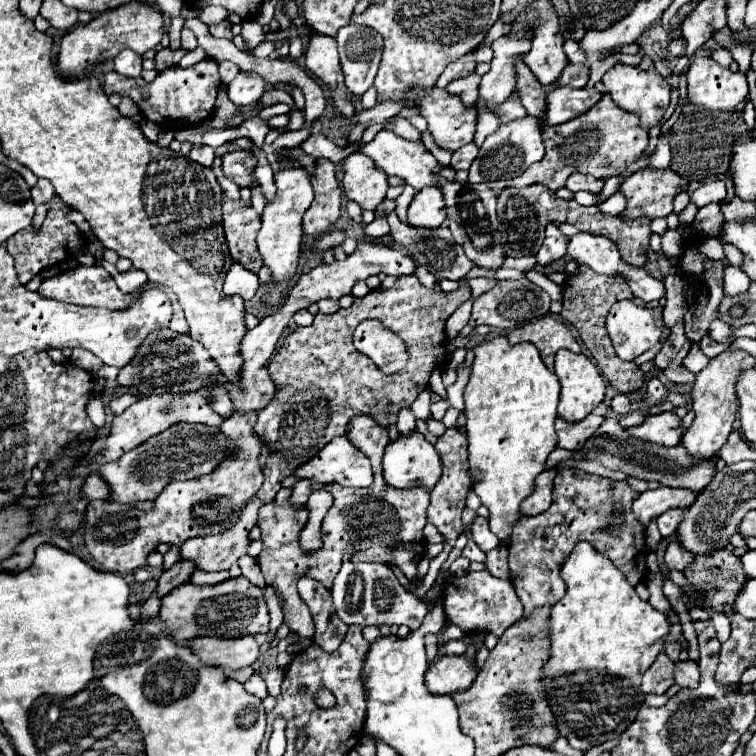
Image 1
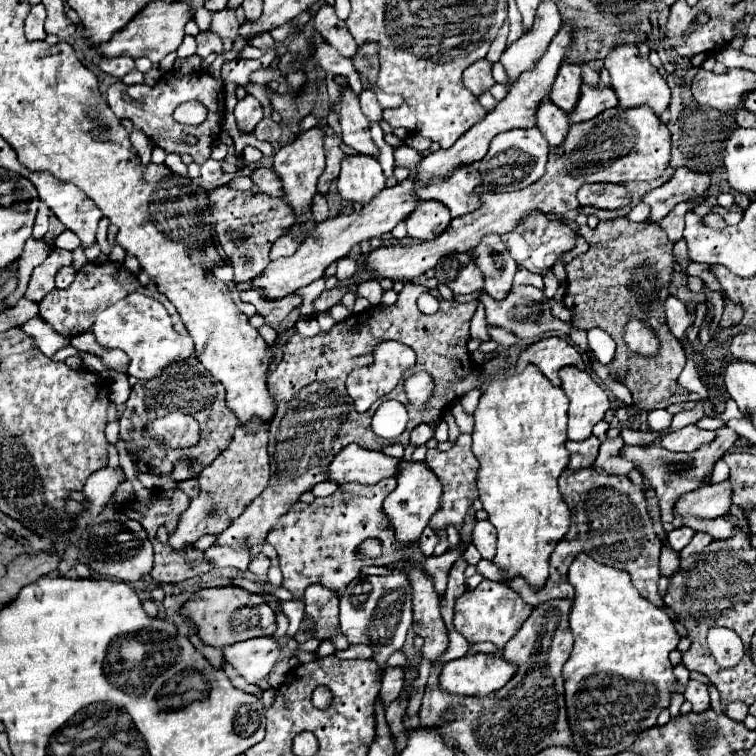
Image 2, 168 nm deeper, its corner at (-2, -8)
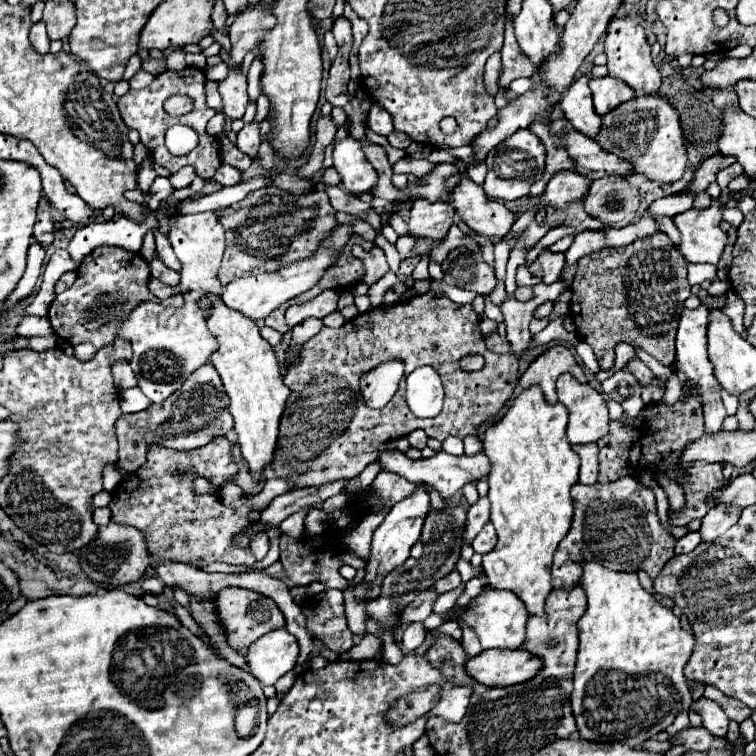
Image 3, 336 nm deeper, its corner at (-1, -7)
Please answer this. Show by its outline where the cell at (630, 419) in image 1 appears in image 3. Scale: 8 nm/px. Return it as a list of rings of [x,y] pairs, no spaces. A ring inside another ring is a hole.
[[[674,373],[666,383],[666,390],[661,401],[666,405],[676,403],[682,393],[682,386],[677,374]]]

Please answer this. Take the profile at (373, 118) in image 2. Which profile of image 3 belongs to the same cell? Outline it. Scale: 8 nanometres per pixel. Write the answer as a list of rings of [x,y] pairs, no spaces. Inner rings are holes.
[[[371,102],[367,124],[375,134],[381,134],[381,136],[387,136],[393,130],[391,116],[385,112],[385,108],[379,102]]]

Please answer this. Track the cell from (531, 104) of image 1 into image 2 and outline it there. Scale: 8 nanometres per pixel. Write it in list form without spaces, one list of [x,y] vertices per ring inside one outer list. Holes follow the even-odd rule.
[[[544,101],[540,107],[538,107],[538,113],[536,113],[536,127],[544,133],[544,137],[548,139],[548,143],[552,147],[556,145],[562,145],[564,143],[564,137],[568,135],[568,117],[562,109],[558,109],[552,101]]]

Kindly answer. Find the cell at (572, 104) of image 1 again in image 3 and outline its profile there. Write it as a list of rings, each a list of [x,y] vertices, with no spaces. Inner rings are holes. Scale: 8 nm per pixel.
[[[611,76],[591,78],[589,86],[593,90],[593,106],[599,116],[611,112],[615,106],[619,106],[621,102],[627,102],[635,96],[635,92],[631,92],[631,88],[627,88],[627,84],[623,84],[623,80],[615,80]]]

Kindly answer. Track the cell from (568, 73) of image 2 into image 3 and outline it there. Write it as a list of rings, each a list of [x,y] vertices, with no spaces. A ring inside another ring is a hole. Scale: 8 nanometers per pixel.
[[[587,76],[573,80],[573,84],[563,92],[559,106],[575,130],[583,132],[585,136],[595,136],[595,132],[599,132],[601,116],[597,116],[593,110],[591,90],[587,86],[587,80],[589,80]]]

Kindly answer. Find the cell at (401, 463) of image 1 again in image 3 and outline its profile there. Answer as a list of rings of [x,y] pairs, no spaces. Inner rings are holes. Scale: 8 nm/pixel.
[[[417,484],[415,492],[409,494],[407,498],[403,498],[401,502],[397,502],[385,516],[385,520],[379,524],[379,528],[373,532],[373,542],[371,542],[371,556],[367,560],[367,568],[365,568],[365,580],[371,584],[371,592],[369,596],[375,596],[375,592],[379,592],[379,576],[391,572],[391,568],[403,564],[409,558],[409,550],[411,546],[419,540],[421,530],[423,530],[423,522],[427,518],[429,512],[429,492],[425,488],[425,484]]]

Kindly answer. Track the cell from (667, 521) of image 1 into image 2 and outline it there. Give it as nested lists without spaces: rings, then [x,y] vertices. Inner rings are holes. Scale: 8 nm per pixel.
[[[680,527],[680,529],[674,529],[672,533],[668,533],[670,547],[672,547],[674,551],[678,551],[678,553],[690,543],[692,537],[694,537],[694,531],[692,531],[690,527]]]

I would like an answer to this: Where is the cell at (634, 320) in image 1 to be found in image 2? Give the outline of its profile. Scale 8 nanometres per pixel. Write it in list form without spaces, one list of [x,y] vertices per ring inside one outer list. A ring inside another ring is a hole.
[[[633,318],[626,327],[624,327],[624,341],[626,345],[640,355],[654,355],[658,351],[658,339],[656,335],[638,319]]]

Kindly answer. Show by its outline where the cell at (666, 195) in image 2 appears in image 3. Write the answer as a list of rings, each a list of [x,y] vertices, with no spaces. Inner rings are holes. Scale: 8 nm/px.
[[[715,154],[711,158],[707,158],[697,170],[695,170],[695,176],[693,180],[685,186],[685,190],[681,190],[679,194],[699,194],[699,192],[705,192],[709,188],[709,184],[715,182],[715,176],[721,168],[727,168],[735,162],[735,158],[729,158],[729,156],[723,156],[723,154]]]

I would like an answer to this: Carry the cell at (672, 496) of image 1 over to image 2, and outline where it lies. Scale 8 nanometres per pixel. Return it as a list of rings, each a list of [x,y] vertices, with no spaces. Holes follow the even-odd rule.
[[[722,481],[714,485],[700,487],[692,493],[684,493],[674,505],[674,527],[680,527],[680,519],[688,515],[700,517],[722,517],[728,515],[732,507],[732,483]]]

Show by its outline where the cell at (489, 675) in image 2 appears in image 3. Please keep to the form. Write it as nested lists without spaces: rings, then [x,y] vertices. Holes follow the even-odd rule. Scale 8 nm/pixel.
[[[483,650],[465,664],[467,674],[483,686],[503,688],[535,676],[541,660],[527,650]]]

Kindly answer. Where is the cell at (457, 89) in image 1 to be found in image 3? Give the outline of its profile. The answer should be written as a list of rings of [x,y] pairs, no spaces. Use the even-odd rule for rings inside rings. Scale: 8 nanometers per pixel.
[[[506,18],[504,31],[504,44],[501,49],[503,71],[498,79],[501,88],[507,88],[515,78],[532,76],[535,67],[529,60],[529,56],[523,56],[521,48],[516,40],[512,21]]]

